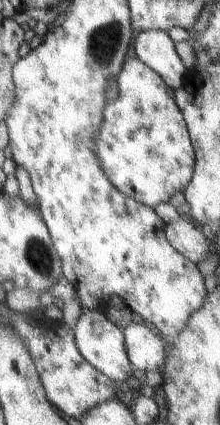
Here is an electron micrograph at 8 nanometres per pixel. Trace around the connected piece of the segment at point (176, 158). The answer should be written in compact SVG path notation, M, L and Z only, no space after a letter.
M128 55L118 74L117 83L118 99L106 103L103 124L95 141L97 160L105 176L118 191L153 208L157 203L169 202L176 191L183 191L190 183L195 168L194 148L185 119L176 105L175 91L137 55Z

